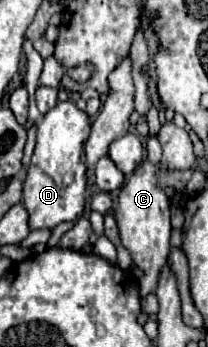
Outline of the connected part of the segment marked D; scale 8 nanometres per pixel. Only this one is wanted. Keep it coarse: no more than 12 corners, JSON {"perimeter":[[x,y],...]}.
{"perimeter":[[58,102],[24,180],[30,228],[84,210],[90,118]]}

